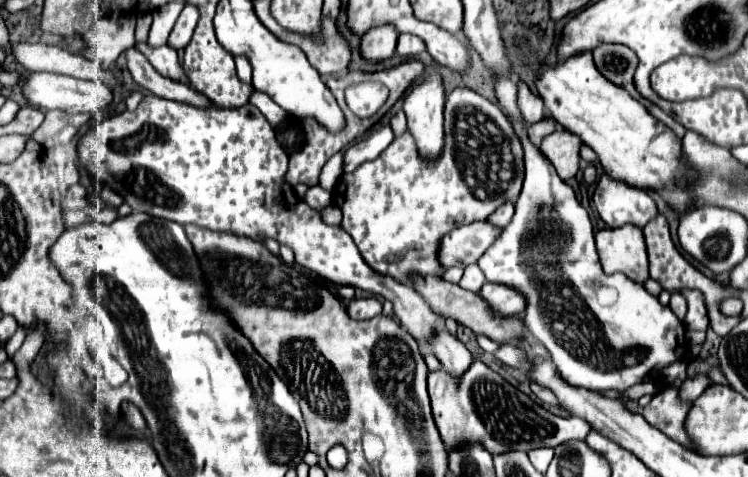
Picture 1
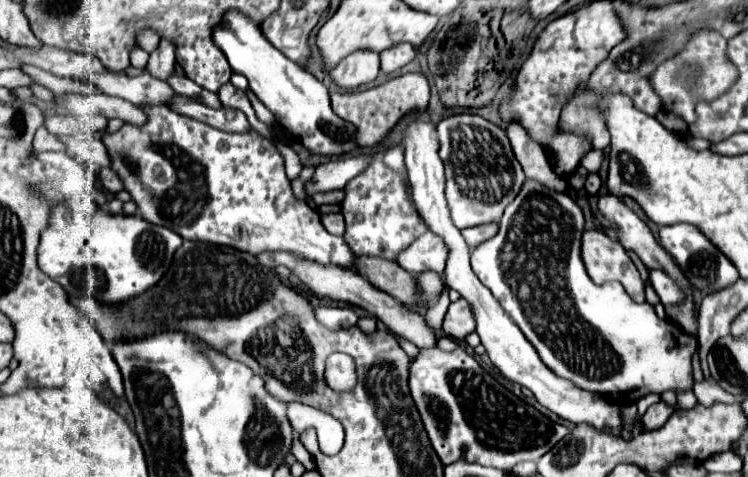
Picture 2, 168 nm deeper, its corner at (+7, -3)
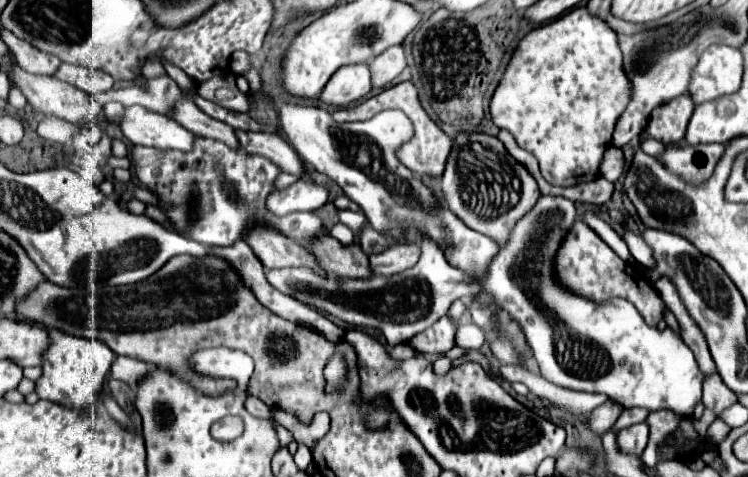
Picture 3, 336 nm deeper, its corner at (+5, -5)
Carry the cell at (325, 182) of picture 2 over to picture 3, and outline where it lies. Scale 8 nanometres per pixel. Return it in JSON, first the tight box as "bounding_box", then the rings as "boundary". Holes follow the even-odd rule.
{"bounding_box":[267,180,329,216],"boundary":[[[297,180],[289,188],[275,190],[267,198],[269,210],[277,216],[285,216],[291,212],[301,212],[301,210],[317,210],[327,204],[329,192],[323,184],[307,182],[307,180]]]}

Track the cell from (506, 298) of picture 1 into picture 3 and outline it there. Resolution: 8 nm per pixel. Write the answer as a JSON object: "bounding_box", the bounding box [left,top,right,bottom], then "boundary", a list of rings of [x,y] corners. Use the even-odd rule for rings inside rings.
{"bounding_box":[411,316,457,354],"boundary":[[[449,316],[439,318],[429,330],[417,334],[417,338],[411,338],[411,346],[419,352],[419,354],[445,354],[455,346],[455,334],[457,334],[457,326],[451,322]]]}

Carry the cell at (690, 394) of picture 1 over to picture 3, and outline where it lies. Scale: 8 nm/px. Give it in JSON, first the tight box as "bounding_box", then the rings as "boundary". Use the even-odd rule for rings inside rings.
{"bounding_box":[619,422,649,454],"boundary":[[[641,422],[641,424],[633,424],[629,428],[623,428],[619,432],[619,446],[625,452],[633,452],[633,454],[641,454],[647,446],[649,440],[649,424]]]}

